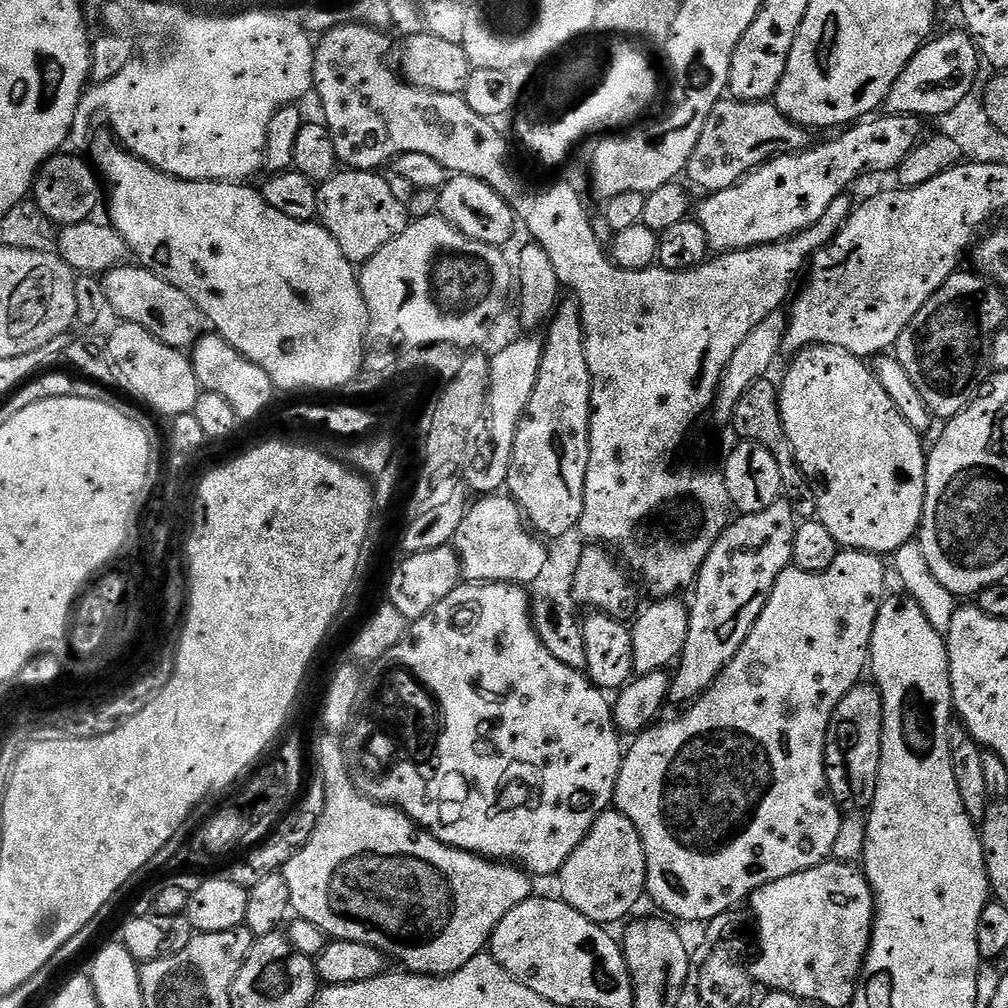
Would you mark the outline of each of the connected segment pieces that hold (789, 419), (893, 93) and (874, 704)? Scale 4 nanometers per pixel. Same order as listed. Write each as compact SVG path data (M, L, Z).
M814 344L803 348L801 352L795 353L792 365L788 368L788 373L784 376L784 385L779 385L780 413L782 422L786 430L786 438L790 438L790 446L794 446L794 458L802 470L802 474L811 482L812 489L816 495L816 516L830 530L830 535L834 537L834 542L839 544L841 549L853 548L859 552L875 552L877 554L894 554L902 546L913 543L917 539L920 531L920 520L924 517L924 495L926 494L926 466L928 458L926 455L926 444L922 441L921 433L916 432L902 418L902 414L890 400L890 394L882 388L882 382L878 382L875 371L868 368L861 357L850 354L841 348L835 348L829 344Z
M959 31L948 32L945 36L937 35L923 44L914 58L910 58L883 102L882 108L887 115L939 118L974 92L976 75L982 69L982 57L967 31Z
M861 682L849 690L842 702L838 702L828 723L824 765L833 800L844 806L849 804L852 810L864 810L871 805L878 782L883 733L884 697L875 683Z

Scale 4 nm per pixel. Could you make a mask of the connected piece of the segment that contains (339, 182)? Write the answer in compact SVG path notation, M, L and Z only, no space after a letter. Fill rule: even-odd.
M340 170L336 175L324 181L316 189L318 198L318 210L316 211L319 223L323 224L324 229L338 242L338 250L346 254L346 258L353 266L363 266L367 260L374 258L382 246L386 246L398 234L402 234L408 229L410 217L406 205L398 202L394 198L394 190L390 190L387 179L375 171L357 172L355 170Z

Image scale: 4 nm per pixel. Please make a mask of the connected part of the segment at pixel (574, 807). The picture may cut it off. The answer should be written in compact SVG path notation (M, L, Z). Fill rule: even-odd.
M471 582L461 583L460 587L455 588L450 595L446 598L442 598L442 602L438 602L438 606L434 606L434 610L430 614L426 614L421 620L411 621L410 627L407 631L407 636L401 641L400 644L394 646L384 654L378 661L379 668L386 668L386 666L398 666L400 670L404 670L402 674L406 674L406 670L414 670L420 675L420 684L422 686L428 686L430 692L438 692L442 704L444 704L444 714L446 716L446 726L448 726L448 733L444 736L444 748L442 750L442 762L439 763L437 768L431 769L427 773L428 784L424 780L420 780L416 784L416 788L420 792L424 792L421 796L411 796L412 788L408 784L400 785L396 780L384 780L380 784L380 793L378 793L379 799L384 802L395 802L421 828L425 828L432 836L437 836L443 844L449 844L455 848L461 848L467 852L474 852L478 856L487 856L490 860L498 860L501 862L511 862L524 869L525 872L531 874L533 877L539 878L539 876L552 876L555 877L562 870L562 866L566 862L566 858L570 858L570 854L574 854L574 850L578 850L578 846L582 842L582 838L586 838L586 834L594 826L594 822L599 818L603 812L609 811L610 805L613 803L616 794L616 783L618 782L618 774L620 773L620 767L624 761L625 749L620 748L620 739L622 739L622 733L619 728L616 727L616 720L612 717L612 704L610 703L603 691L597 688L587 675L582 672L574 671L570 666L566 666L562 662L558 662L558 658L554 658L554 654L550 654L550 650L546 650L546 646L538 638L536 633L536 625L534 623L534 608L530 603L528 604L528 592L527 587L519 584L474 584Z

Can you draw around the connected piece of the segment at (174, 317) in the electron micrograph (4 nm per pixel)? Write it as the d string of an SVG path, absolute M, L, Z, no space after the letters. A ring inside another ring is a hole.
M124 264L118 268L111 268L110 271L103 273L102 283L104 285L104 298L109 309L120 315L119 319L129 324L141 325L150 329L159 340L172 348L186 350L192 347L199 340L204 326L204 319L194 302L186 294L183 294L176 286L171 286L161 276L154 274L148 268L138 264Z

